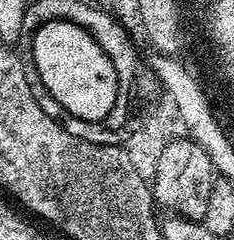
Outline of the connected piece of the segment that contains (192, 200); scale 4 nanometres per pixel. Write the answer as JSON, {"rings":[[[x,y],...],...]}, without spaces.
{"rings":[[[189,138],[170,139],[168,146],[160,150],[160,158],[156,158],[152,179],[154,203],[159,209],[170,208],[166,210],[184,219],[205,221],[215,179],[212,161],[201,146]]]}

